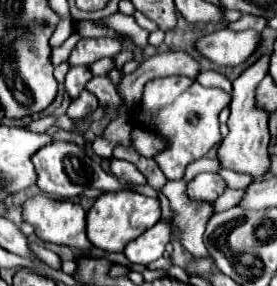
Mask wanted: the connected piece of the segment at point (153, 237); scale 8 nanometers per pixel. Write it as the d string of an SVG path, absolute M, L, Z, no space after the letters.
M159 221L157 225L153 225L149 231L145 231L143 235L139 235L137 239L133 239L127 247L125 247L125 257L131 263L139 263L139 265L147 265L159 257L163 257L165 253L165 245L171 239L171 227L165 225L163 221Z

